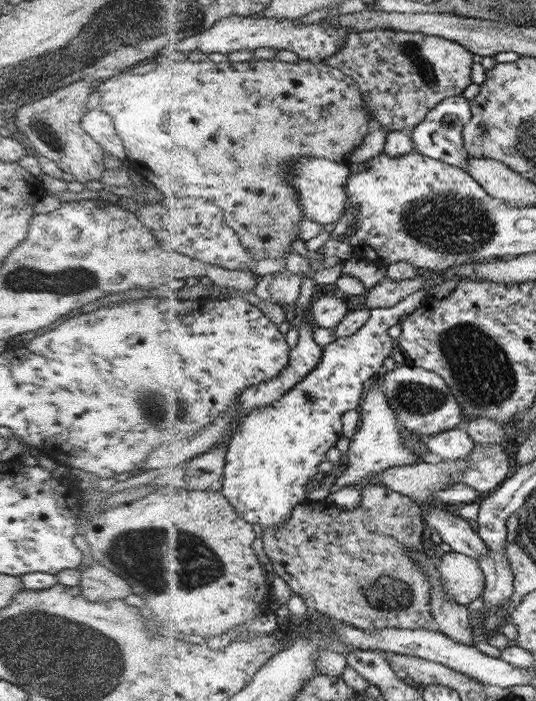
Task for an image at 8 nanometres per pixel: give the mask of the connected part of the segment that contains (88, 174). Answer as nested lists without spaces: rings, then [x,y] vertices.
[[[82,79],[73,82],[46,98],[31,101],[14,110],[13,121],[24,133],[38,154],[53,160],[63,171],[72,174],[78,182],[97,181],[104,174],[105,149],[81,127],[82,117],[88,112],[86,102],[95,84]]]

